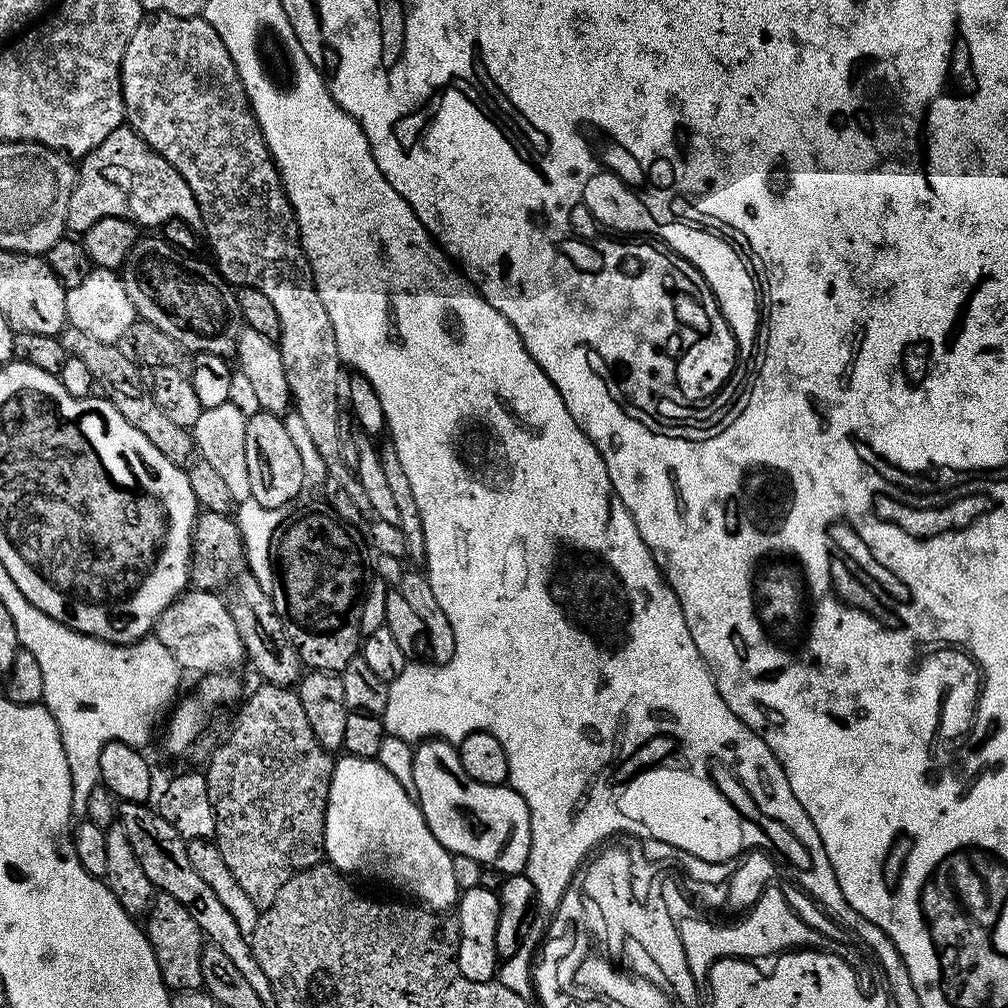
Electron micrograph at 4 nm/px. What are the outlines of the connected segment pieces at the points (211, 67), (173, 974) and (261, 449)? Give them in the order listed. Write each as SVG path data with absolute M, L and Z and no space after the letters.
M163 14L153 15L151 18L145 18L140 21L138 30L134 30L134 38L130 38L130 46L126 46L126 54L122 58L120 67L120 85L124 88L124 110L126 120L131 127L140 133L140 137L148 143L153 152L160 153L165 160L169 160L180 174L183 180L190 186L191 193L194 194L196 205L199 207L202 230L206 232L208 242L217 258L214 260L216 268L224 281L229 285L236 284L235 287L250 287L257 289L265 297L265 303L273 308L280 322L280 338L278 337L278 347L282 356L282 362L287 370L288 387L294 402L296 398L296 411L302 418L302 422L307 427L310 438L314 441L314 446L318 449L327 466L328 475L337 479L338 484L342 486L346 494L356 501L365 501L365 491L359 477L359 460L354 454L342 456L342 434L340 432L340 410L336 402L336 384L334 382L334 370L336 360L339 361L339 340L334 334L333 323L330 322L329 314L322 304L322 296L319 293L309 274L308 257L305 256L303 248L300 247L299 228L296 224L295 212L288 201L288 197L282 189L279 169L271 154L269 154L268 144L265 142L264 135L261 132L260 123L256 116L252 114L248 102L248 95L244 93L244 87L240 81L238 70L230 58L230 50L218 38L218 30L210 26L210 22L204 19L203 15L199 16L166 16Z
M157 891L152 897L152 907L146 913L146 935L154 950L158 970L164 979L164 985L172 992L194 990L202 985L202 954L206 943L198 922L190 918L190 910L170 898L170 894Z
M256 410L256 413L251 413L251 415L248 416L248 421L246 422L246 467L250 474L250 490L252 491L252 498L257 499L264 507L280 508L284 505L291 505L291 500L294 499L303 488L306 488L304 471L302 470L302 457L298 455L298 450L295 448L294 442L290 438L290 434L286 431L283 419L281 419L275 411Z

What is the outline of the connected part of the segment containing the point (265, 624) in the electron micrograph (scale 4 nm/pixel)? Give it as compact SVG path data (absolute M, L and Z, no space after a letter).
M249 571L239 573L224 594L225 604L236 623L243 642L247 661L262 676L265 683L291 687L302 675L300 655L285 634L285 627L278 617L271 595L258 585L258 580Z

